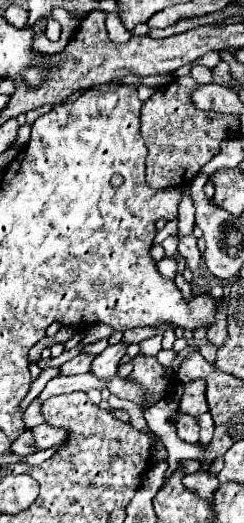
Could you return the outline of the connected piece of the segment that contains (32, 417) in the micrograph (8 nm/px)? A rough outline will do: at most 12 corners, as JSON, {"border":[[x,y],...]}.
{"border":[[36,399],[24,413],[26,427],[46,423]]}

